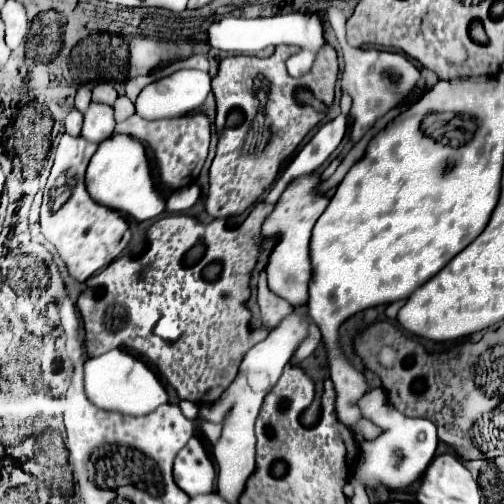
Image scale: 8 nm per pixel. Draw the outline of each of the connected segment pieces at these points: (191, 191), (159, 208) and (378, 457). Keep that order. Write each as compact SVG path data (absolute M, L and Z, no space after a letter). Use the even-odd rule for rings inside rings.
M192 184L192 186L184 186L176 192L172 192L172 196L166 200L166 212L168 214L176 214L176 212L184 212L188 208L192 208L196 204L200 196L200 186Z
M114 134L98 146L86 170L86 190L98 204L116 208L136 220L150 220L164 212L164 200L154 190L146 150L140 140L126 134Z
M372 390L368 392L360 402L360 412L366 420L374 422L382 428L382 436L374 440L362 440L362 460L356 468L356 478L362 482L362 486L376 490L378 486L384 486L388 490L402 490L414 484L430 464L436 452L436 426L426 418L408 418L402 412L398 412L384 390ZM422 436L422 446L420 446Z

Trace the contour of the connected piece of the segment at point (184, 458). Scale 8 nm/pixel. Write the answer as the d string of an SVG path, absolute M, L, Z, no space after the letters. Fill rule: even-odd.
M192 438L176 456L174 482L188 494L208 494L214 488L216 470L198 438Z

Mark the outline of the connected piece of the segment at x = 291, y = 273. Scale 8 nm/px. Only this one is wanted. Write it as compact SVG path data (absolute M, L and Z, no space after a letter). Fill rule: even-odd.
M314 174L302 176L288 190L282 194L282 198L276 202L274 212L266 218L264 234L266 236L278 236L278 244L270 254L270 262L266 266L268 272L268 286L274 294L282 296L288 300L292 306L300 306L308 302L308 280L310 280L310 254L308 254L308 244L310 244L310 234L320 218L320 214L328 206L328 198L316 196L314 188L318 186L320 178Z

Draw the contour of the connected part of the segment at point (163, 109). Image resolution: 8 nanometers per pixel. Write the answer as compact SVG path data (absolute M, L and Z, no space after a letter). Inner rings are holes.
M178 70L158 82L148 84L138 100L136 100L136 114L146 120L162 120L162 118L180 118L190 114L192 110L200 108L210 94L210 74L202 70Z

